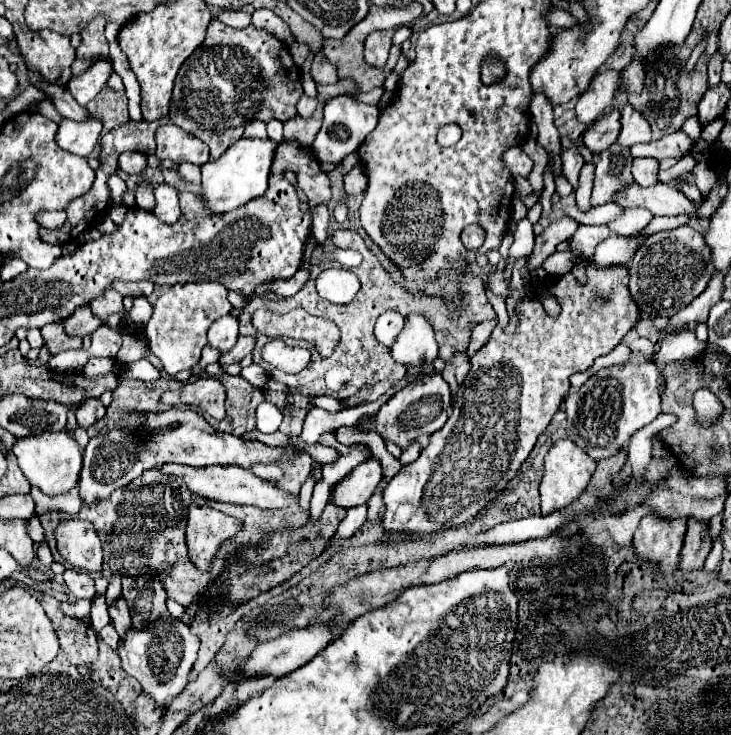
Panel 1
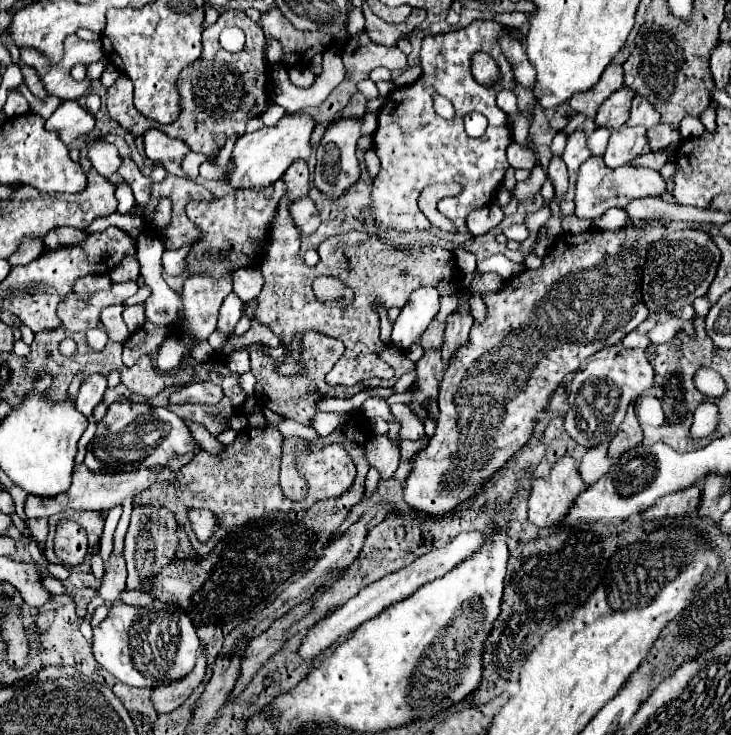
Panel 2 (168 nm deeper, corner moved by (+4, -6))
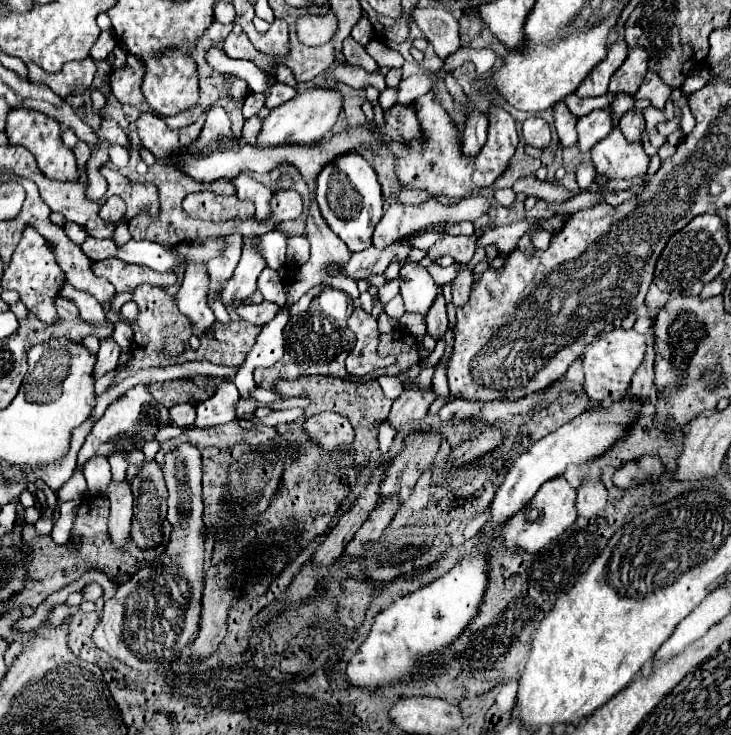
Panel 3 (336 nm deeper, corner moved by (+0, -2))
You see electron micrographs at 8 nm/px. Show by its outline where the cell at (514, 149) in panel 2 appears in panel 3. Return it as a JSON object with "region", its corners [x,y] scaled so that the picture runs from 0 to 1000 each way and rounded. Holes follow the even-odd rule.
{"region":[[[722,159],[714,170],[714,181],[717,181],[717,192],[722,197],[731,197],[731,200],[747,200],[755,189],[755,181],[752,181],[752,170],[741,162],[741,159]]]}

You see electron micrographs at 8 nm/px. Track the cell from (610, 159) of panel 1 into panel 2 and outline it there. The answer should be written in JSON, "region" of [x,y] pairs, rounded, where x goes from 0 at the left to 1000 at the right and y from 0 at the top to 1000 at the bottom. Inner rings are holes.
{"region":[[[848,173],[848,178],[843,178],[843,184],[834,184],[829,208],[826,208],[826,224],[834,230],[859,224],[867,214],[884,211],[889,208],[886,200],[886,189],[884,189],[884,178],[881,173]]]}

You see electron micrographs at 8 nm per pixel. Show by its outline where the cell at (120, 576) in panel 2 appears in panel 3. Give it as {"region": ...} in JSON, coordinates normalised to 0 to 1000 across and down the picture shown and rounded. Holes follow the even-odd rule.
{"region":[[[170,652],[167,657],[150,657],[145,676],[150,679],[150,728],[161,747],[178,739],[178,709],[181,709],[181,665]]]}

